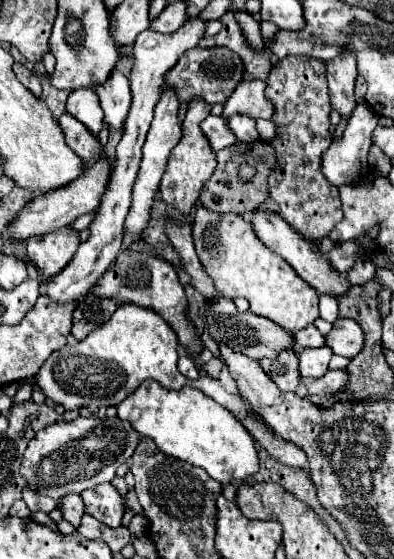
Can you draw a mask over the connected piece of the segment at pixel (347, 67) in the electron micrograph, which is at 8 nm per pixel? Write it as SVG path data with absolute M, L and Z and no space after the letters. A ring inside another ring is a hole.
M349 52L339 56L339 60L331 60L331 64L327 64L331 106L341 114L341 118L349 118L357 106L353 96L355 78L357 78L355 58Z

